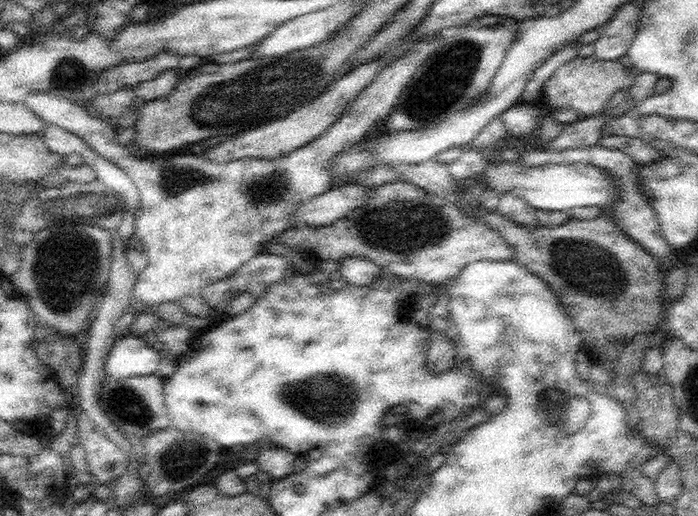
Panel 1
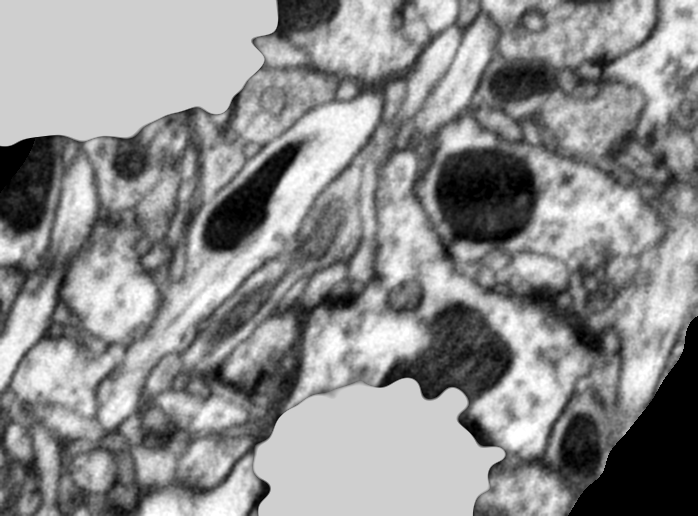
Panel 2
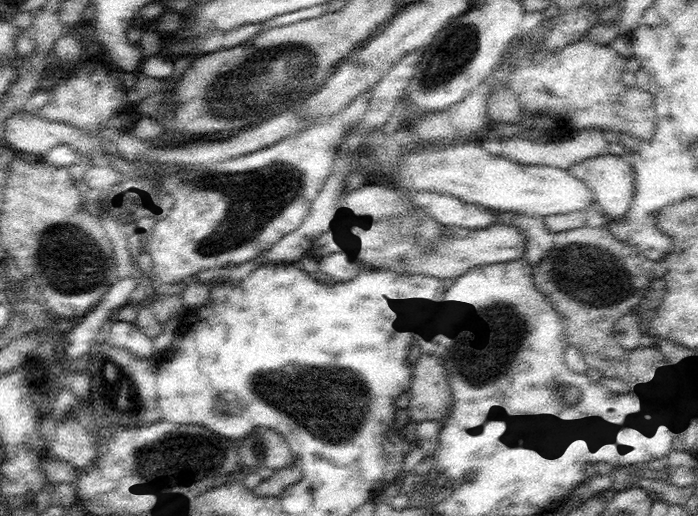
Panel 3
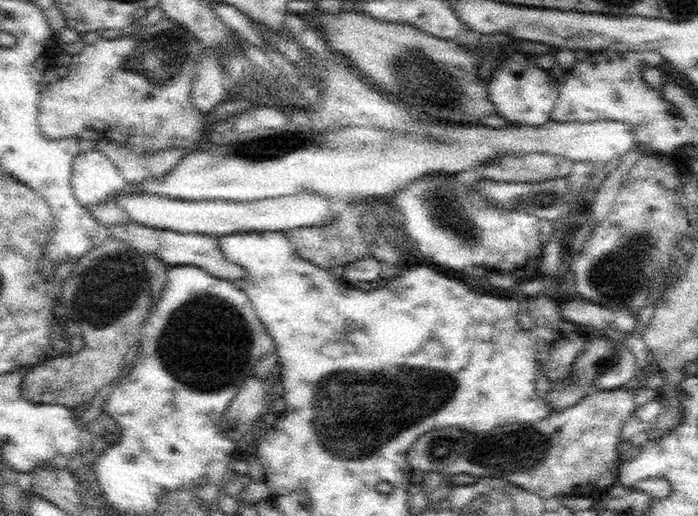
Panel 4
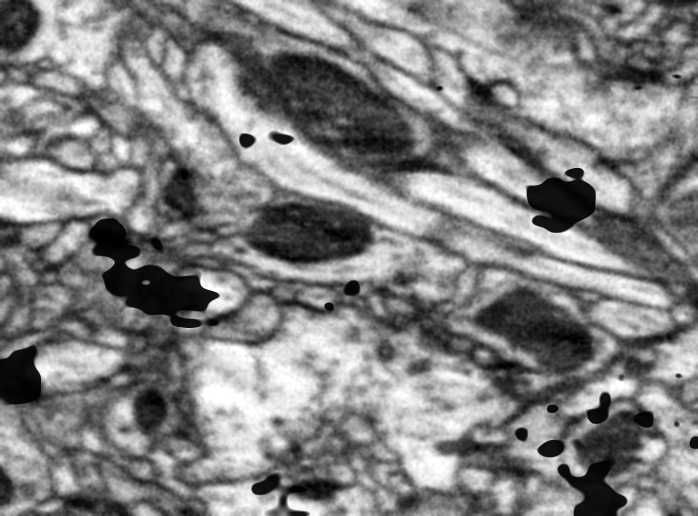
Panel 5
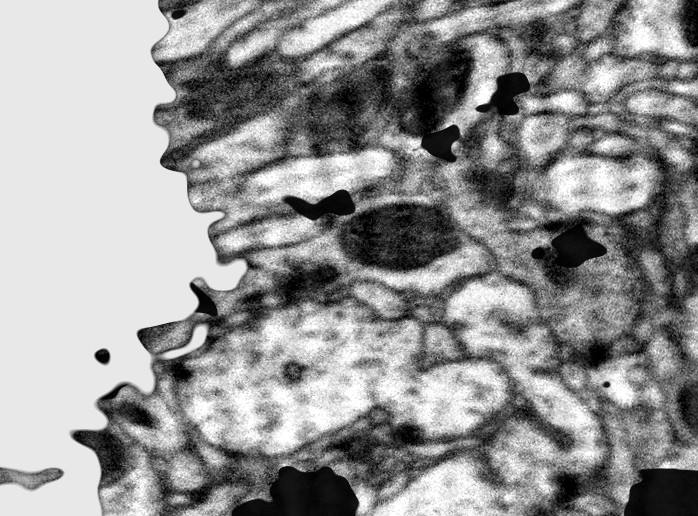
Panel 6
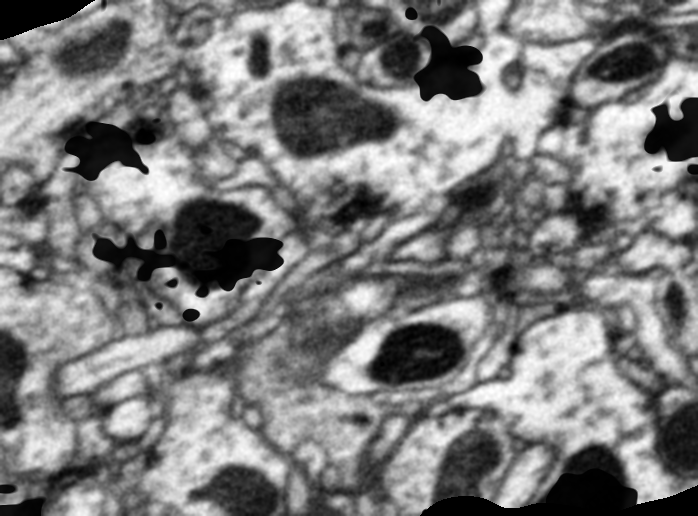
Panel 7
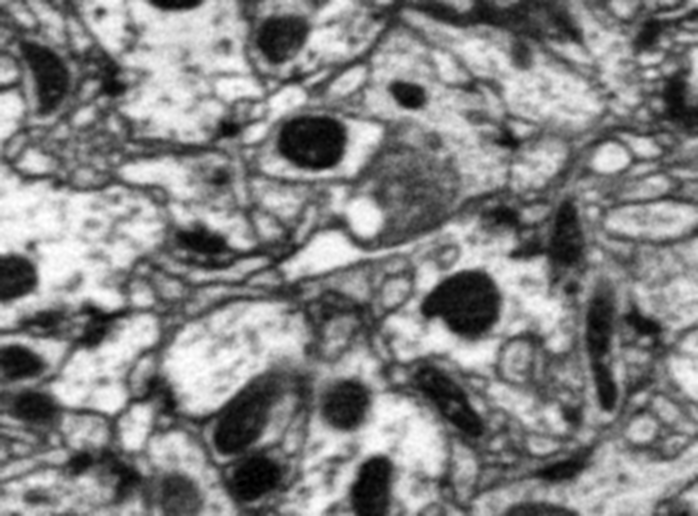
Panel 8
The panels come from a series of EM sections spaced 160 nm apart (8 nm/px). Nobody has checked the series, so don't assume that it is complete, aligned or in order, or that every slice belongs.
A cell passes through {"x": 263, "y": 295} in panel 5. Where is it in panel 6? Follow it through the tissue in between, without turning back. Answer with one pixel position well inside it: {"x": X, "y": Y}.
{"x": 441, "y": 345}

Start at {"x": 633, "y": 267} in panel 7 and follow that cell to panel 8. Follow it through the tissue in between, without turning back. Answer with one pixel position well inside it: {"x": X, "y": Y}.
{"x": 33, "y": 162}

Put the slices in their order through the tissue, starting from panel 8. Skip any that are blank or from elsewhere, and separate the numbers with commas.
8, 7, 2, 4, 3, 1, 6, 5

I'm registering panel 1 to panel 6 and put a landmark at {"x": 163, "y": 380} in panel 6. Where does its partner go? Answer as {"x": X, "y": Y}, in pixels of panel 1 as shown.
{"x": 169, "y": 382}

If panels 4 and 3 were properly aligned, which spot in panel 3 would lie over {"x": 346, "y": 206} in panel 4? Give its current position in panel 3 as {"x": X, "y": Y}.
{"x": 350, "y": 200}

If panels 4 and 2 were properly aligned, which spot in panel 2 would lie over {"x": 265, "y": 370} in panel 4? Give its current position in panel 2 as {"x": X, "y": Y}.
{"x": 480, "y": 257}

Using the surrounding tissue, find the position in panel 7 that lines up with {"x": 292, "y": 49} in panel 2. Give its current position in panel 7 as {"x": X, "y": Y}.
{"x": 276, "y": 462}

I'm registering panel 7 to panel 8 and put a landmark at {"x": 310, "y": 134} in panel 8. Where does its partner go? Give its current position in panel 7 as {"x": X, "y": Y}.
{"x": 425, "y": 357}

